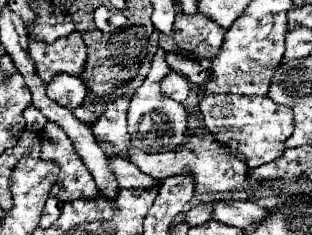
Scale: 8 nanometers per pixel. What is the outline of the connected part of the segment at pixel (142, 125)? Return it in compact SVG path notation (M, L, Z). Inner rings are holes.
M159 49L147 79L137 89L137 93L131 99L127 121L129 121L129 135L131 145L141 149L143 153L167 153L183 145L187 135L187 111L179 101L173 101L161 93L161 79L169 73L169 65L165 65L165 51Z

